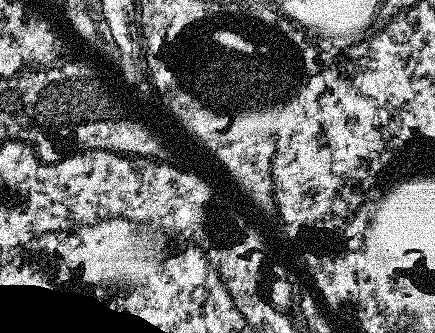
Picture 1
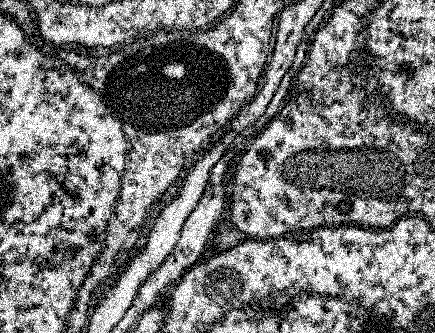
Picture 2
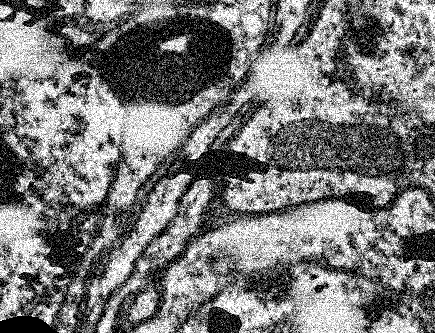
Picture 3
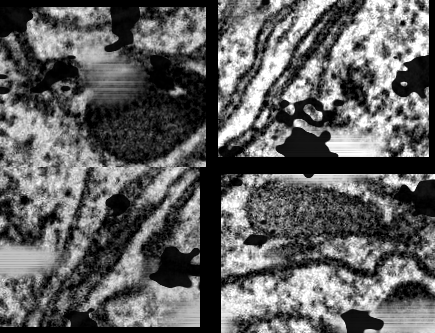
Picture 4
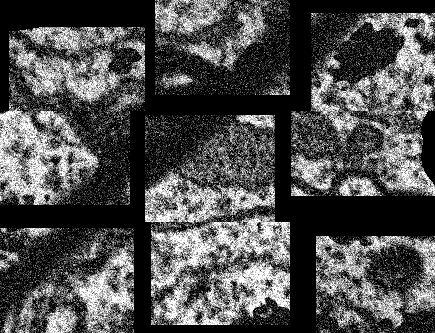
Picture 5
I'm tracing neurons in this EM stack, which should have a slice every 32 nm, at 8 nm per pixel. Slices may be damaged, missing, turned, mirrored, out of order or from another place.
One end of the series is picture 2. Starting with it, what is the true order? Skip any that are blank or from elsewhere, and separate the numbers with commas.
2, 3, 1, 5, 4

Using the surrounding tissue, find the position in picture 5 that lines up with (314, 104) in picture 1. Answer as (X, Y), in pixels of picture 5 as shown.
(65, 144)

